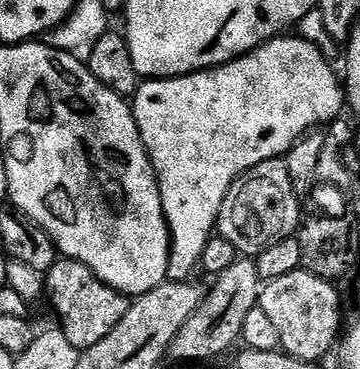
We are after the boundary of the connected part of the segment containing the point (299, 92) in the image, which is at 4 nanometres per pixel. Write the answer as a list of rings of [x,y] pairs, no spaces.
[[[279,36],[268,40],[263,46],[258,46],[255,50],[250,50],[240,55],[239,58],[232,59],[231,62],[225,62],[223,66],[212,66],[208,70],[198,70],[194,74],[185,74],[179,78],[155,78],[143,81],[132,99],[134,119],[140,128],[140,136],[144,140],[144,148],[148,152],[150,163],[154,166],[154,174],[158,178],[160,188],[160,200],[166,213],[166,223],[170,225],[170,259],[166,277],[171,282],[185,282],[194,276],[194,268],[196,270],[199,267],[204,248],[211,245],[212,235],[218,225],[218,213],[224,204],[224,196],[228,196],[228,188],[244,171],[251,170],[253,166],[264,160],[282,158],[302,135],[321,127],[318,126],[321,122],[333,123],[334,119],[343,113],[344,86],[339,75],[338,78],[334,75],[335,67],[328,60],[324,60],[320,48],[308,44],[308,40],[297,36],[286,37],[290,36]]]

